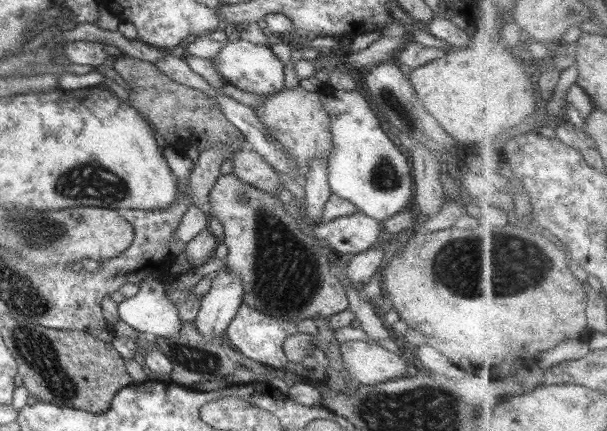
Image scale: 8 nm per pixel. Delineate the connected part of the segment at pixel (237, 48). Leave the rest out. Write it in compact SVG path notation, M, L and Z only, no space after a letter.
M243 39L228 41L211 62L224 81L243 91L267 95L284 89L283 63L275 57L269 46L254 45L249 41L243 41Z

